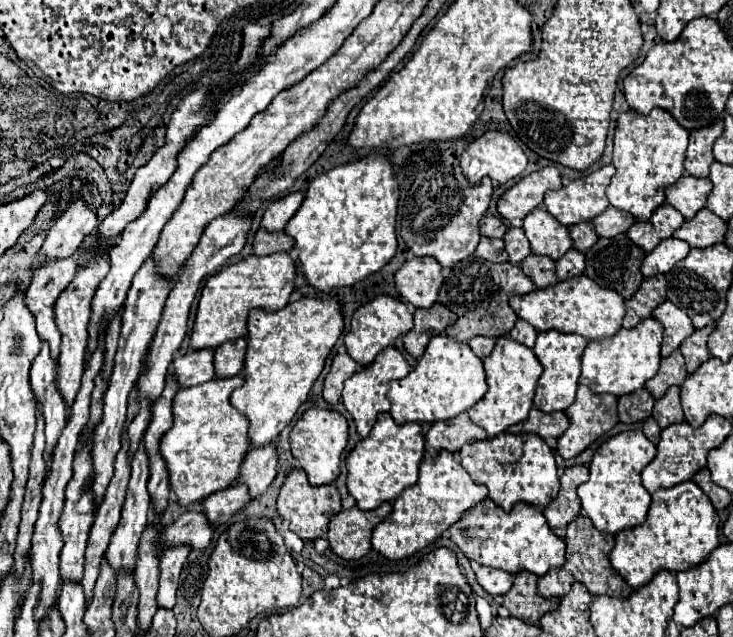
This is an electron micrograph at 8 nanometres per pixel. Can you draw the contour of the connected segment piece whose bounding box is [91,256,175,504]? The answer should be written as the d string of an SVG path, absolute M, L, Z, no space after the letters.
M153 256L145 262L145 266L135 274L133 286L127 294L127 302L123 308L123 318L121 318L121 334L119 334L119 348L115 354L115 366L111 374L111 384L105 394L105 408L103 408L103 422L95 430L95 444L93 444L93 464L95 464L95 480L93 480L93 494L95 502L101 504L101 498L105 494L107 482L111 480L113 474L113 460L115 454L119 452L121 446L121 430L125 422L125 412L127 412L127 398L131 388L135 386L135 380L139 376L139 366L143 356L147 354L147 346L155 334L155 326L159 324L159 314L163 310L163 302L167 294L171 292L171 286L175 286L175 278L167 282L167 278L159 278L155 274L155 264Z

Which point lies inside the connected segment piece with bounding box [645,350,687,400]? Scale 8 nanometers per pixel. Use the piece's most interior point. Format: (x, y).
(672, 372)

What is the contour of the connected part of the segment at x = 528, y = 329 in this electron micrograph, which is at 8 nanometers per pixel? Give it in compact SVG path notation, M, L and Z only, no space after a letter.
M517 320L517 324L515 324L515 328L511 330L511 334L509 334L515 342L519 342L519 344L527 344L529 348L533 348L533 344L535 344L535 338L537 338L537 330L531 326L531 324L525 324L523 320Z

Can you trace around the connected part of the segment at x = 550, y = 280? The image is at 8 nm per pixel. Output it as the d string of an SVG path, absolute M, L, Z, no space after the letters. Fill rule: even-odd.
M529 254L521 262L521 270L535 282L537 288L547 288L559 282L555 274L555 262L551 258L539 258L535 254Z

